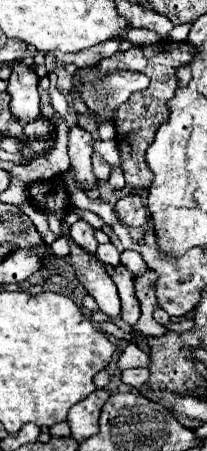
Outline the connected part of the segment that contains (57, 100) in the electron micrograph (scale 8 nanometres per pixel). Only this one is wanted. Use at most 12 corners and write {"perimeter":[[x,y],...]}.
{"perimeter":[[49,73],[51,103],[65,119],[69,105],[56,89],[57,76]]}

